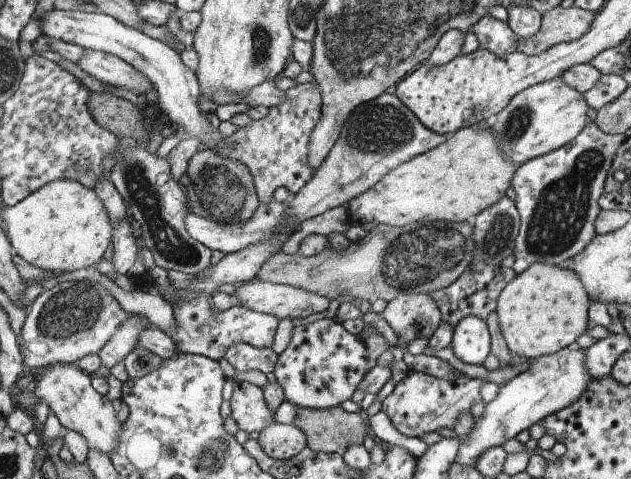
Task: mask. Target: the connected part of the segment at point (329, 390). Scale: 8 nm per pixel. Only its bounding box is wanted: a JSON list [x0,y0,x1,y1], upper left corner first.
[273,318,370,409]

